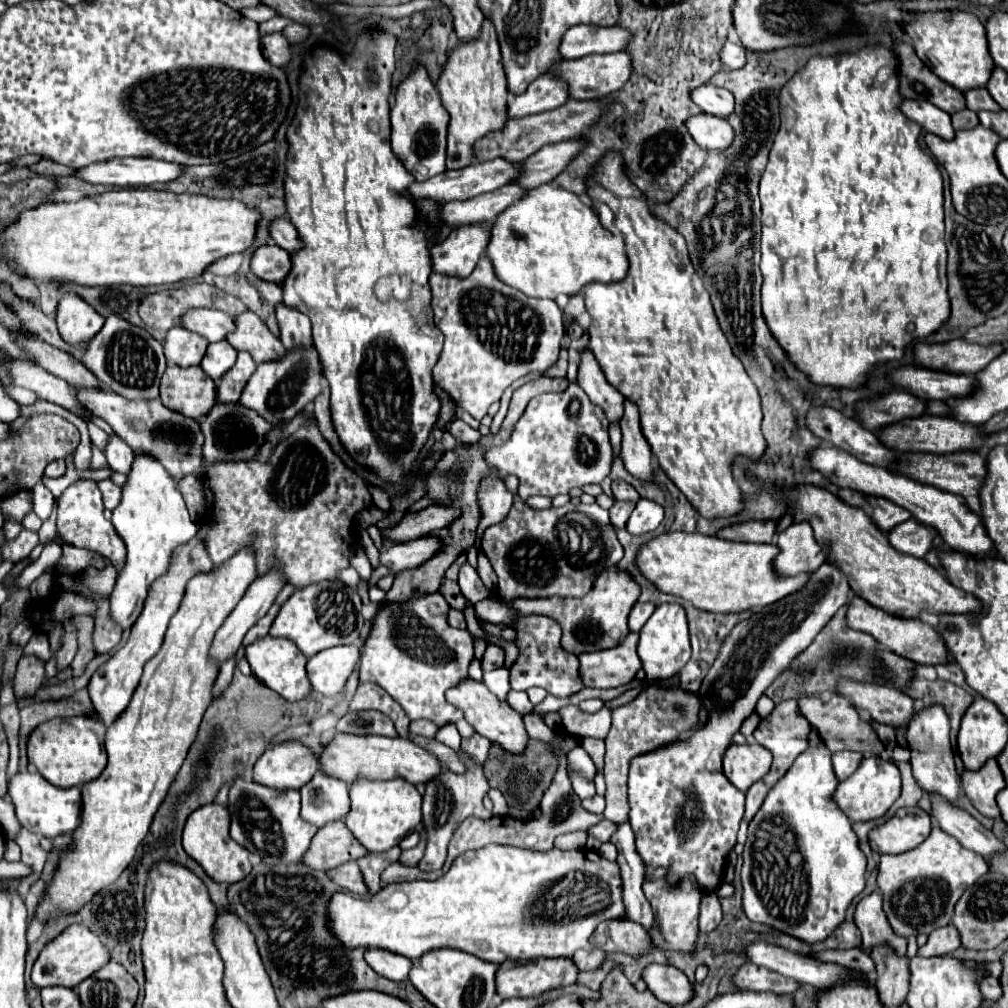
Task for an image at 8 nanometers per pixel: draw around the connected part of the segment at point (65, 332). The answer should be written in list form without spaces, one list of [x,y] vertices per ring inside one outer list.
[[[64,293],[56,309],[58,331],[68,343],[92,339],[104,325],[104,317],[78,293]]]

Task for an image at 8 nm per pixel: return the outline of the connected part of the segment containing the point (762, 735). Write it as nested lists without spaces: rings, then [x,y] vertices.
[[[794,699],[778,703],[778,705],[772,709],[772,713],[770,713],[766,719],[760,721],[758,729],[754,731],[754,739],[774,755],[774,761],[772,761],[770,771],[762,777],[762,781],[754,783],[754,785],[746,791],[746,813],[744,813],[744,817],[742,817],[740,831],[738,831],[738,843],[740,843],[740,845],[744,845],[744,841],[746,841],[746,827],[748,827],[748,823],[752,821],[752,817],[756,815],[756,811],[760,809],[760,805],[764,803],[768,791],[786,775],[786,771],[792,767],[792,763],[796,761],[796,757],[806,751],[810,729],[812,729],[812,727],[808,725],[808,721],[804,721],[804,717],[800,717],[800,713],[796,713],[796,701],[794,701]]]

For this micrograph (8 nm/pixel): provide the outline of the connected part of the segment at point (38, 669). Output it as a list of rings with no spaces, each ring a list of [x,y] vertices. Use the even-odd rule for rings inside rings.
[[[20,657],[14,675],[14,695],[16,699],[32,697],[44,685],[44,665],[36,657]]]

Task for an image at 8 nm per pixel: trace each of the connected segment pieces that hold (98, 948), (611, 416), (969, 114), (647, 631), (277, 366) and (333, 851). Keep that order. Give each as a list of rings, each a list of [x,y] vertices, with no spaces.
[[[74,923],[66,927],[56,939],[44,945],[32,967],[32,983],[40,989],[48,985],[62,985],[74,989],[86,977],[100,971],[108,961],[110,961],[110,951],[100,943],[100,939],[82,923]]]
[[[590,351],[582,353],[582,363],[578,371],[578,385],[590,397],[594,405],[598,405],[610,423],[618,423],[624,413],[624,395],[616,393],[608,381],[604,381],[604,373],[596,365],[596,359]]]
[[[962,109],[958,113],[952,113],[950,117],[952,117],[952,125],[954,125],[956,131],[960,131],[960,129],[972,129],[972,127],[978,125],[978,117],[970,109]]]
[[[664,603],[656,607],[654,615],[644,623],[644,629],[640,629],[640,643],[638,643],[638,655],[644,665],[646,673],[645,684],[630,689],[620,697],[606,703],[612,711],[614,708],[629,703],[635,699],[640,692],[654,683],[656,679],[670,679],[674,677],[690,659],[690,639],[688,639],[688,623],[686,623],[686,611],[678,603]]]
[[[314,347],[308,349],[308,353],[300,353],[300,357],[292,357],[292,353],[288,353],[280,361],[258,365],[254,377],[246,383],[242,391],[240,405],[256,411],[260,417],[264,417],[274,425],[276,421],[292,419],[296,413],[300,413],[300,409],[304,409],[304,405],[314,401],[316,395],[322,391],[320,383],[322,383],[322,365]]]
[[[330,821],[318,829],[312,837],[312,845],[308,853],[304,853],[302,863],[310,869],[332,869],[346,861],[354,861],[364,857],[368,851],[356,841],[344,821]]]

